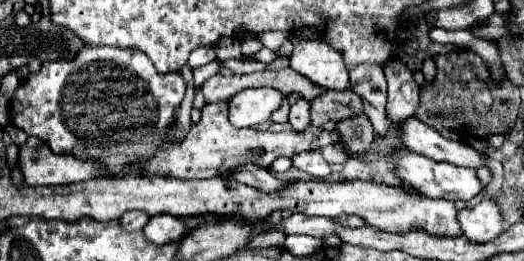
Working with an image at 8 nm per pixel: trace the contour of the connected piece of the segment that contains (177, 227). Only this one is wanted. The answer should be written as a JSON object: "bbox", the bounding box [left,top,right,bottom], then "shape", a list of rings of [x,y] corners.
{"bbox":[143,214,189,244],"shape":[[[157,214],[151,216],[149,224],[143,228],[145,236],[155,242],[155,244],[165,244],[165,242],[175,242],[181,240],[185,234],[189,234],[189,226],[185,226],[183,218],[171,216],[171,214]]]}

